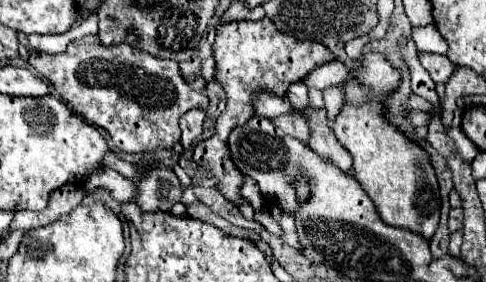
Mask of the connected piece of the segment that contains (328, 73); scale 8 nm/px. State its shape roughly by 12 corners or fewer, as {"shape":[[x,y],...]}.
{"shape":[[326,63],[310,71],[304,83],[324,90],[344,83],[344,65]]}

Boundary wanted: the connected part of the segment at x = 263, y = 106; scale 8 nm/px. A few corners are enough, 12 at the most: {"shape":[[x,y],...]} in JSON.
{"shape":[[260,93],[254,109],[274,119],[292,113],[286,97]]}

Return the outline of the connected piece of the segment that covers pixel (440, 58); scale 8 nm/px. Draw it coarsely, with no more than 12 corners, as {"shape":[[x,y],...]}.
{"shape":[[418,51],[434,83],[446,83],[454,63],[446,55]]}

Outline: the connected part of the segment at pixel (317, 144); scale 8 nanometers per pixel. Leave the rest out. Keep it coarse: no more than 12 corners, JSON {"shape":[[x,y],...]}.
{"shape":[[326,109],[302,111],[310,121],[310,147],[340,171],[350,173],[352,157],[326,121]]}

